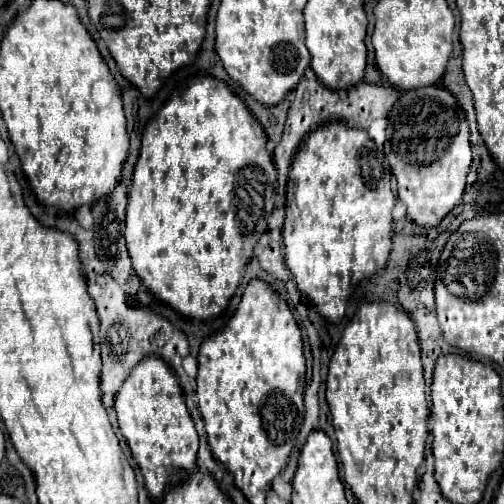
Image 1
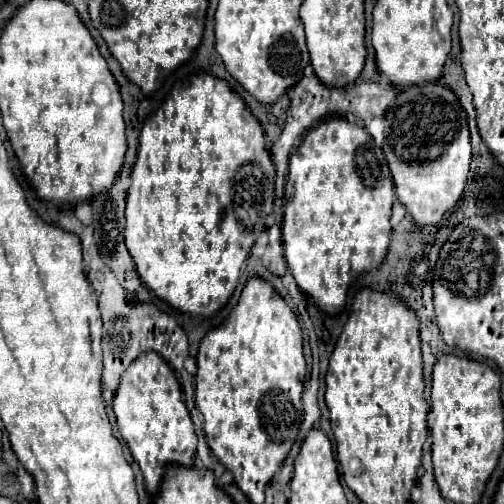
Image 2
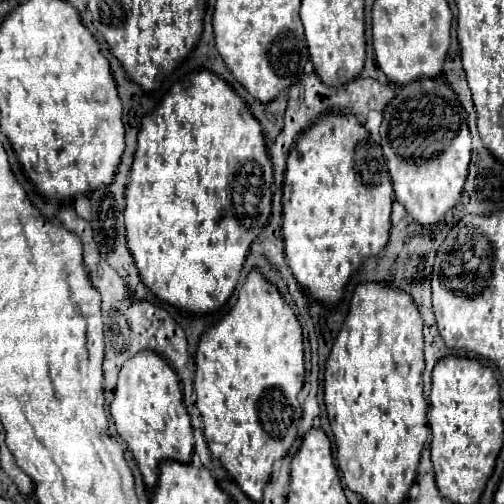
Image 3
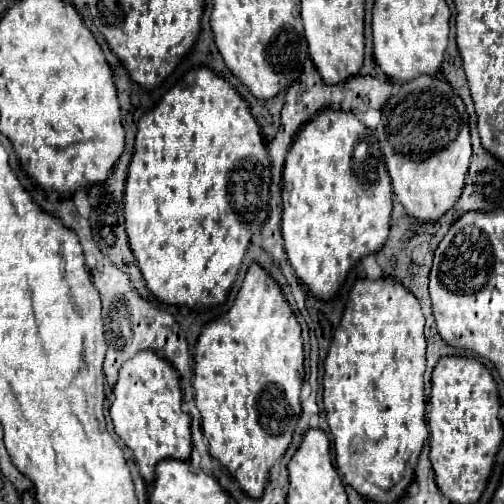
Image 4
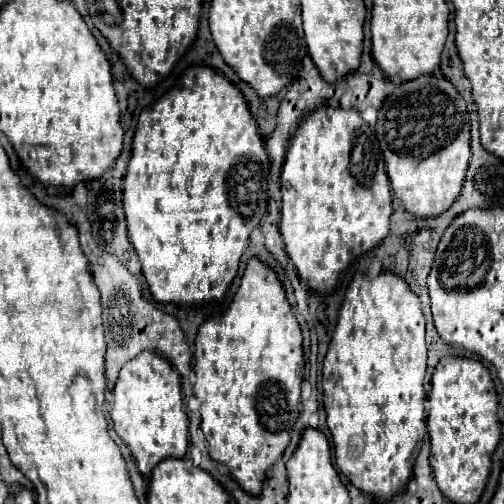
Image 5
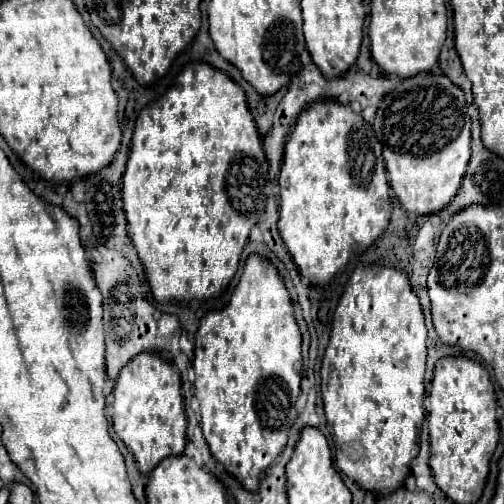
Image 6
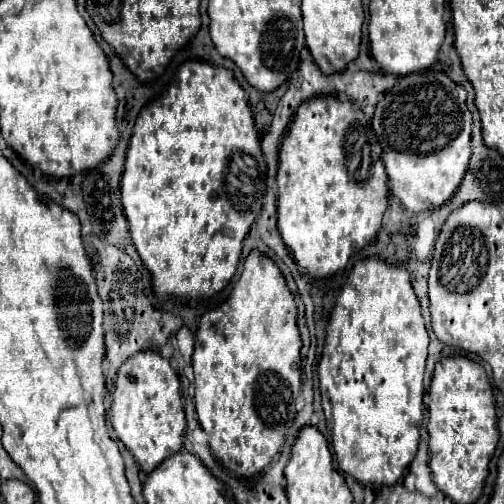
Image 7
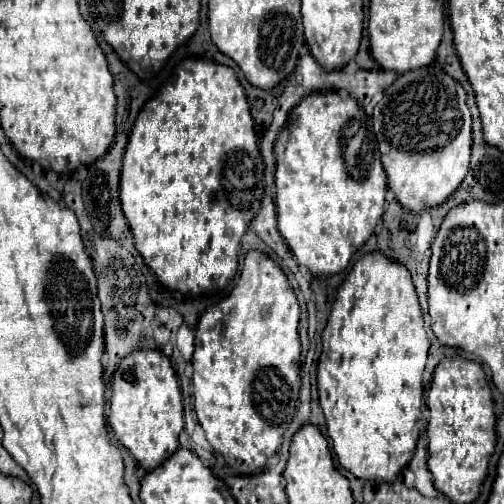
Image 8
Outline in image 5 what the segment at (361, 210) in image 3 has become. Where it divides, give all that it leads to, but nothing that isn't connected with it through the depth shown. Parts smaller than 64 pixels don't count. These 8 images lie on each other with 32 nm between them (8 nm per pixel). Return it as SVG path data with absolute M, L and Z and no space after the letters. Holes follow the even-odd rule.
M316 108L308 118L304 118L294 132L286 160L282 166L282 218L280 232L284 238L286 252L298 270L300 280L308 282L314 292L332 292L342 276L342 272L368 250L380 246L388 236L388 224L392 214L392 192L386 174L384 158L374 136L374 130L360 118L360 114L350 108Z

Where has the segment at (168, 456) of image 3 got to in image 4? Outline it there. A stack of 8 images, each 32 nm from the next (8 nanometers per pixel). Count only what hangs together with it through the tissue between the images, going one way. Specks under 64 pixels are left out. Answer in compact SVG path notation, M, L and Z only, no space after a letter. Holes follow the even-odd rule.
M138 352L130 362L120 368L120 378L114 386L114 402L110 406L110 416L116 434L132 450L140 474L148 484L154 482L154 468L160 460L190 460L190 416L182 410L180 376L172 368L172 364L168 364L156 352Z

